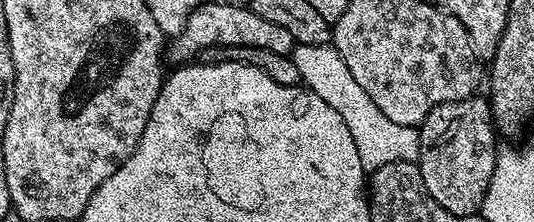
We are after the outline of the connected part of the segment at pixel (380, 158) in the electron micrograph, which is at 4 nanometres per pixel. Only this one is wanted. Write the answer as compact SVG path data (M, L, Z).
M296 45L292 49L291 56L304 86L318 98L324 99L325 103L328 103L333 111L337 111L337 115L344 120L345 125L349 128L349 133L353 136L353 143L356 144L358 159L361 161L364 172L375 172L388 163L418 162L420 155L418 130L414 126L397 124L393 120L387 119L369 95L358 86L353 75L349 74L349 69L333 45Z

